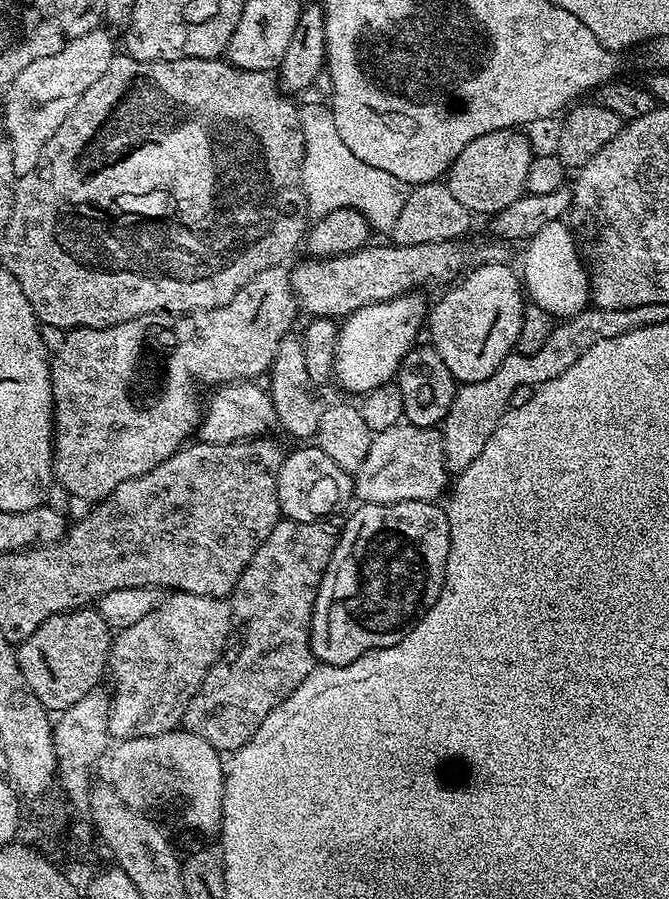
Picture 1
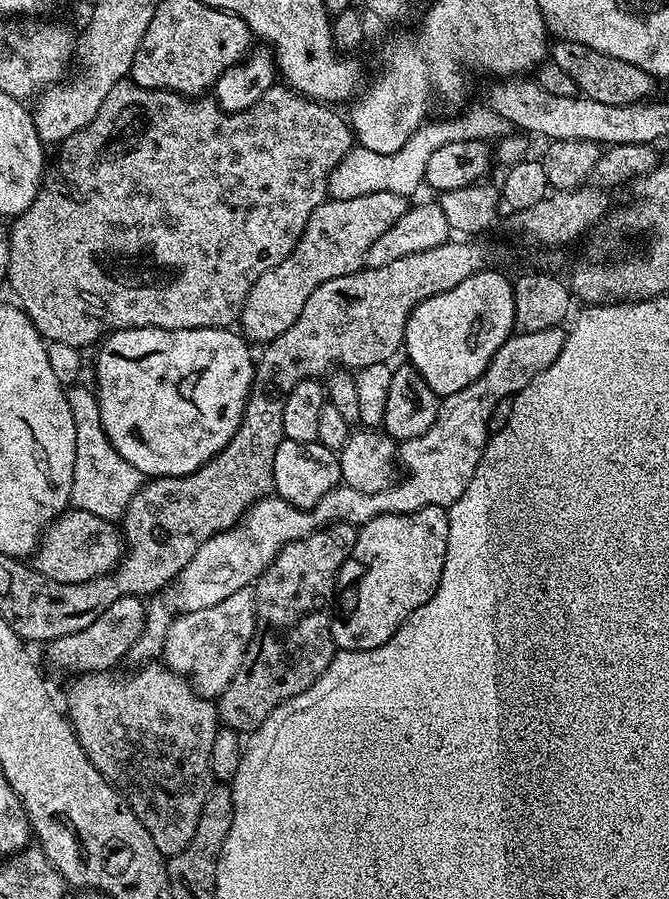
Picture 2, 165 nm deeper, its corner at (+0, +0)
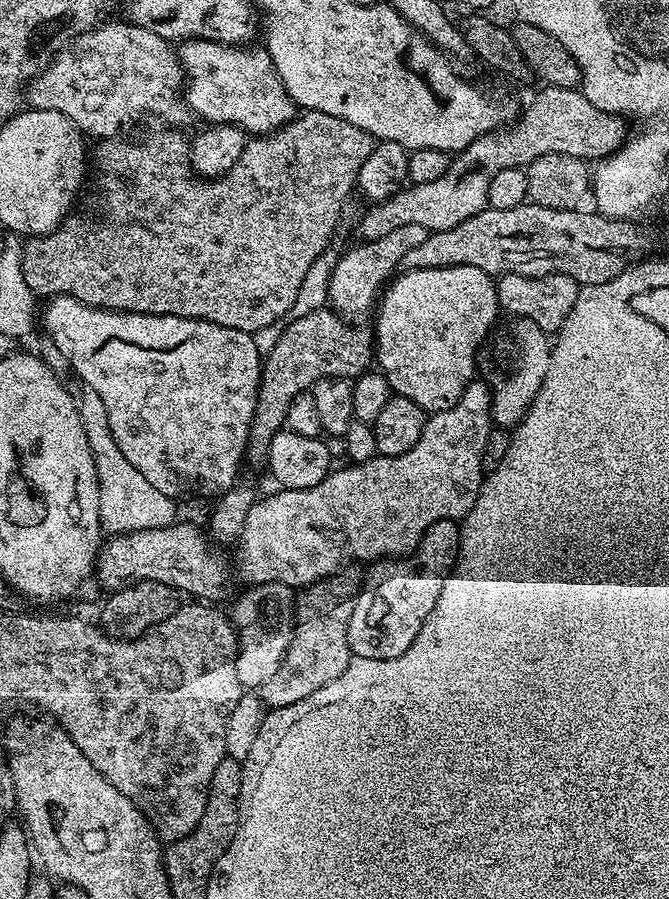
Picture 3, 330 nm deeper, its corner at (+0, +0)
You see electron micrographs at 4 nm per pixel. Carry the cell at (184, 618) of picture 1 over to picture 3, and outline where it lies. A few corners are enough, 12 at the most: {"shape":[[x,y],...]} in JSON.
{"shape":[[258,584],[230,611],[241,689],[280,669],[293,589]]}

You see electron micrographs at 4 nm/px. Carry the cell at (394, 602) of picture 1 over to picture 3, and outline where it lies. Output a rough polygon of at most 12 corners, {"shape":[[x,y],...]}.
{"shape":[[439,520],[414,557],[365,573],[347,624],[354,658],[401,657],[456,566]]}

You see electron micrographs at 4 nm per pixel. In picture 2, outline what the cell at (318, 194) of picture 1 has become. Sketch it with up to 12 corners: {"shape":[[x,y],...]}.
{"shape":[[487,106],[429,119],[394,154],[354,146],[328,175],[333,200],[415,197],[438,146],[496,142]]}

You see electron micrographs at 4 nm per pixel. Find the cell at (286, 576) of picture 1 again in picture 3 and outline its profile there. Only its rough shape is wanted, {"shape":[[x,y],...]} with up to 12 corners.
{"shape":[[341,567],[295,593],[290,646],[258,689],[294,706],[353,659],[347,624],[362,585]]}

